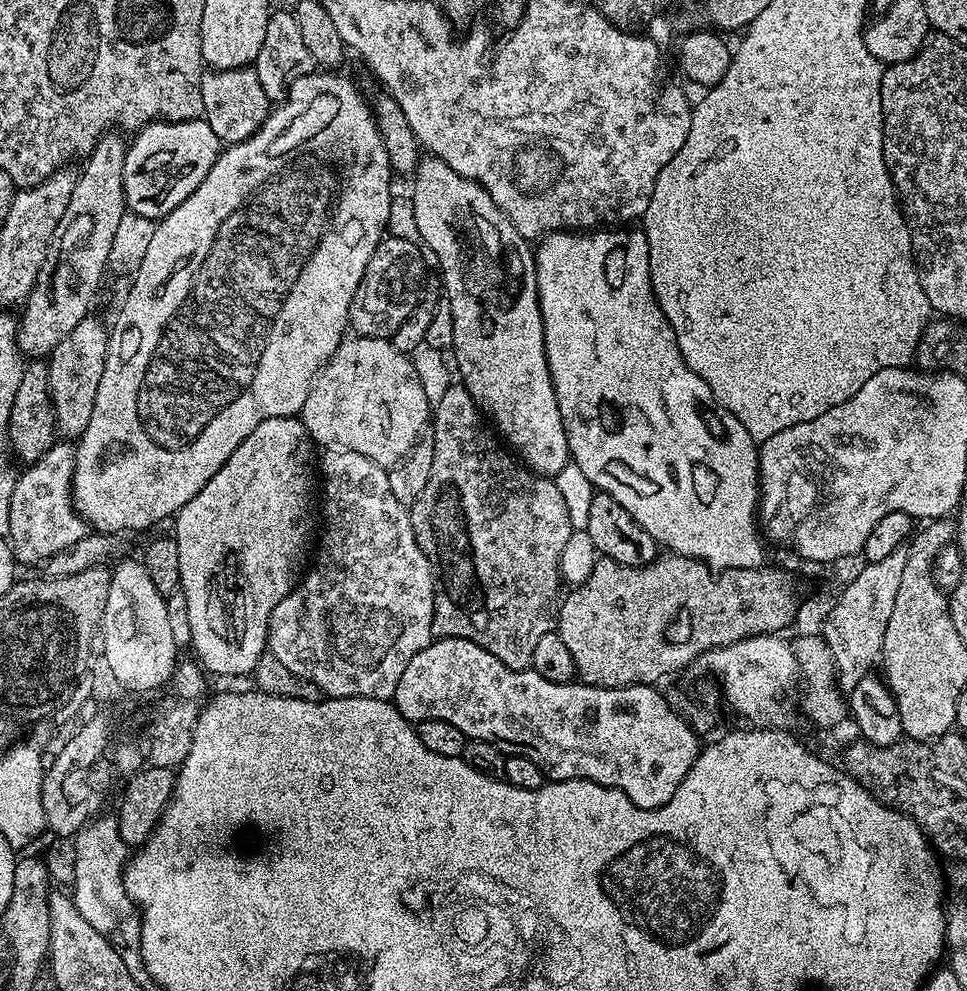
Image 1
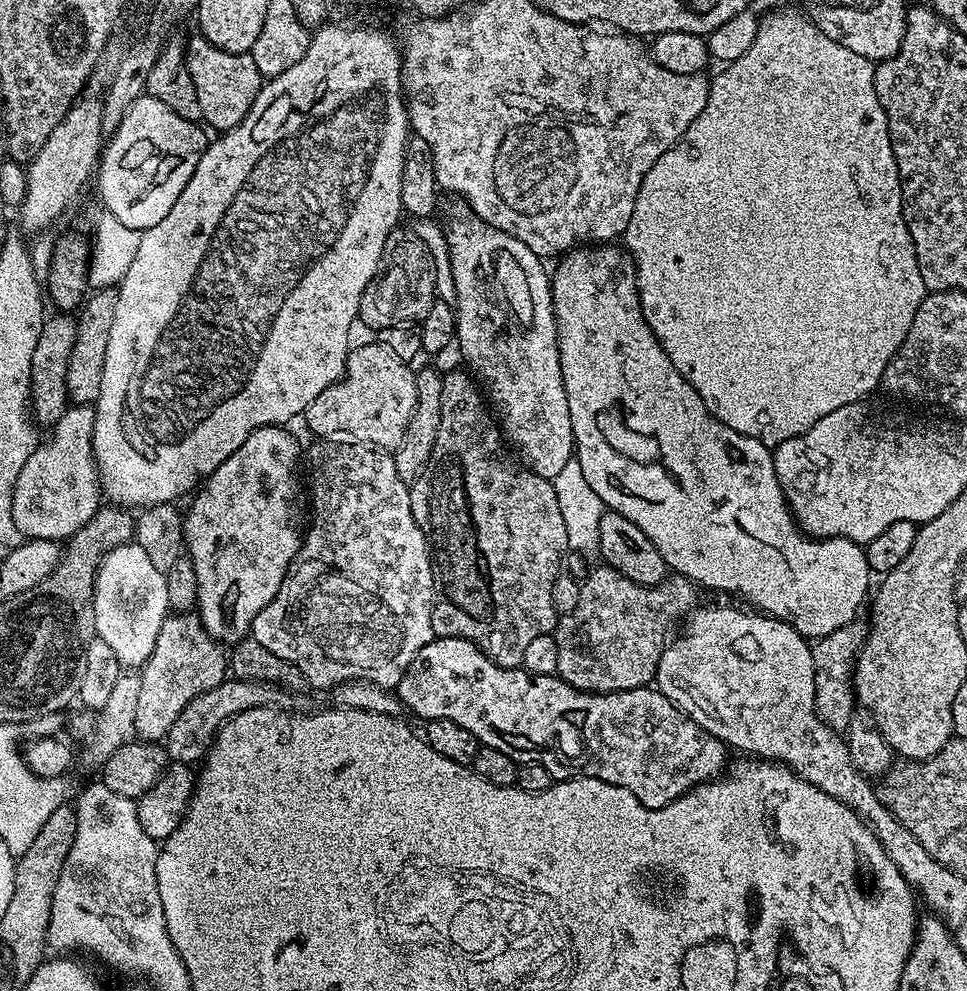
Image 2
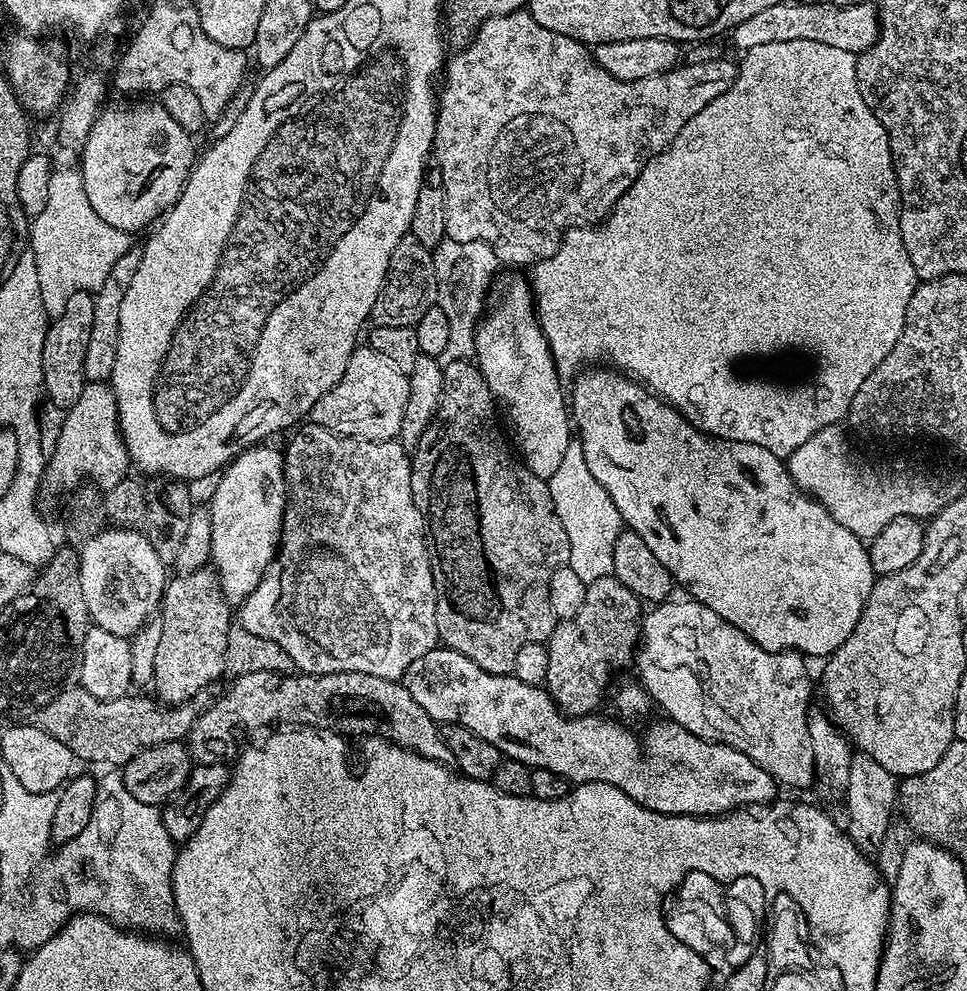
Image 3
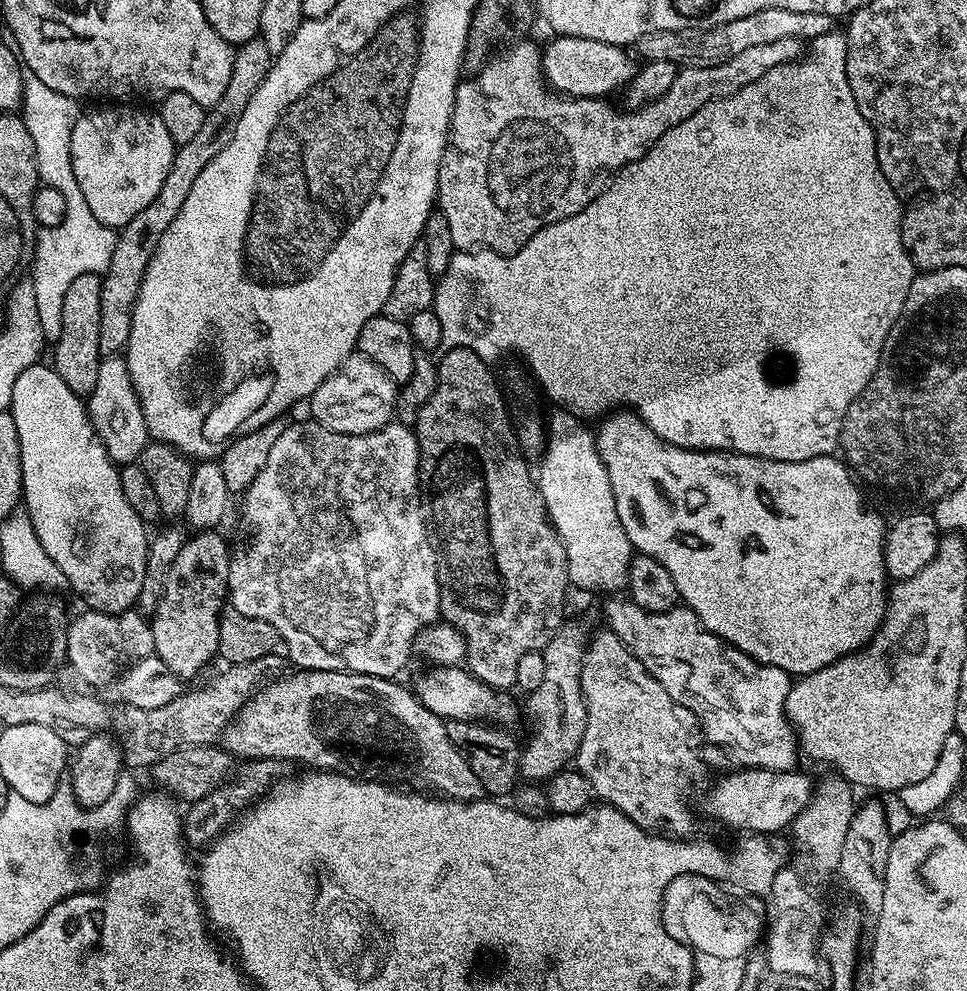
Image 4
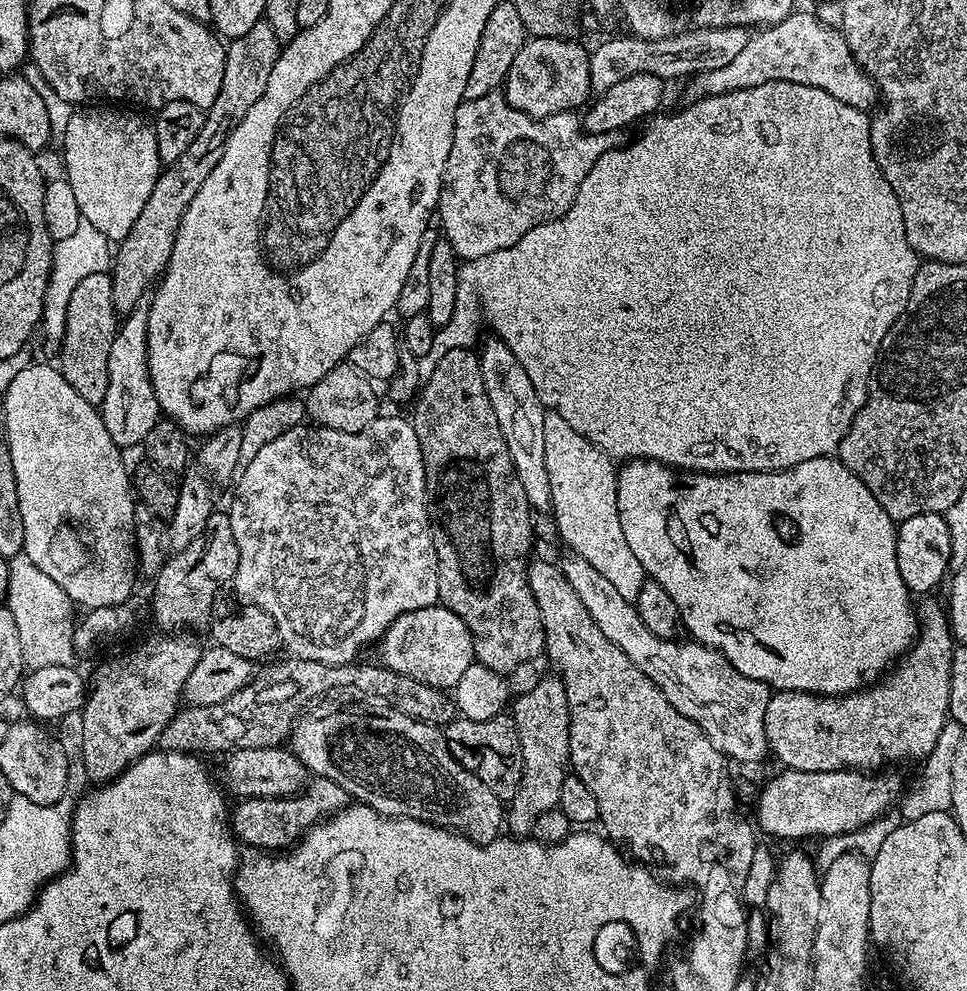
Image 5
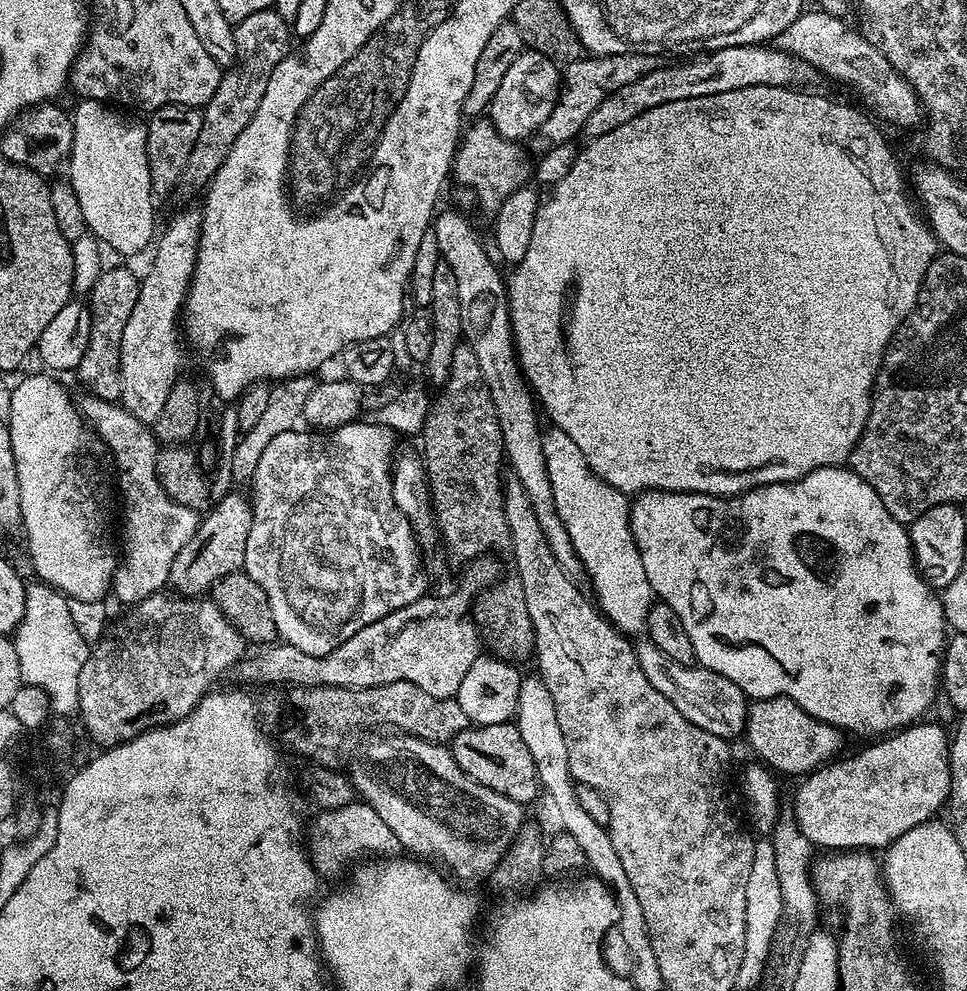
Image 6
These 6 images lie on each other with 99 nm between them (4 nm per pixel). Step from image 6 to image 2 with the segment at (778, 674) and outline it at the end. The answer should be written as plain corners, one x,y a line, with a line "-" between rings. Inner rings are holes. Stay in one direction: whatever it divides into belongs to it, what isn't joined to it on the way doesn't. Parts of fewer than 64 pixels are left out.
588,246
583,250
573,250
559,261
561,264
557,266
556,272
554,268
550,276
558,350
562,362
562,382
566,386
566,406
570,406
570,426
575,440
574,459
582,466
586,482
590,482
594,494
602,498
605,509
622,514
622,518
630,518
630,522
634,522
634,526
638,526
638,530
642,530
642,534
646,534
646,538
654,542
658,554
662,554
675,575
684,576
701,589
737,592
748,603
745,605
751,606
757,613
792,624
794,630
805,638
819,638
853,623
857,619
856,611
868,592
868,576
870,577
863,547
841,536
822,540
801,532
782,494
782,486
778,482
778,474
772,461
773,449
758,442
758,438
750,438
746,434
738,434
738,430
730,430
730,426
718,422
718,418
714,418
710,410
706,410
706,402
702,402
702,398
698,398
698,390
694,390
694,386
690,386
690,382
686,382
686,378
678,374
674,362
670,362
666,350
658,342
642,314
640,294
636,291
636,263
627,251
612,247
616,246

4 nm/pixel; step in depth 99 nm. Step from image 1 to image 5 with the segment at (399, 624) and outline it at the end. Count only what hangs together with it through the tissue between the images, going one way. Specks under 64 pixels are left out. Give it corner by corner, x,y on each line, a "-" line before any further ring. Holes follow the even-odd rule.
380,414
357,432
343,432
300,423
296,428
286,430
284,434
268,442
253,459
245,463
235,484
236,493
232,496
232,508
227,509
230,526
234,530
234,542
238,542
238,570
234,589
236,588
237,594
241,596
239,599
245,605
260,607
274,618
283,647
288,647
293,657
317,660
323,664
353,663
359,657
356,655
367,644
375,645
400,615
408,611
422,610
423,607
430,607
439,601
438,554
434,550
432,523
428,517
426,474
422,450
418,446
418,434
414,434
411,419
404,417
403,420
400,416

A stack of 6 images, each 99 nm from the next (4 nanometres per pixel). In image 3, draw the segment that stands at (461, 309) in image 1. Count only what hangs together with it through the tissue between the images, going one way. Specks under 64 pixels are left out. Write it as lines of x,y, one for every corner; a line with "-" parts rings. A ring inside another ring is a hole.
520,276
506,277
501,282
496,297
493,300
491,297
490,307
476,326
474,362
482,370
482,378
486,378
486,386
490,386
503,419
505,416
509,426
512,427
508,436
517,448
521,461
532,473
543,480
548,480
558,470
559,463
562,462
572,439
570,404
566,399
566,388
556,369
548,339
536,316
536,302
532,295
531,283
525,277
524,280

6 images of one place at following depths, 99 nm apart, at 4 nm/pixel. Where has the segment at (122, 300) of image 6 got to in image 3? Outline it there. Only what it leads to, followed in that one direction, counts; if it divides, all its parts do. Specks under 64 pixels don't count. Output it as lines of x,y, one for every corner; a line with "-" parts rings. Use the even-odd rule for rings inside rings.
79,292
70,294
62,306
62,314
58,314
48,325
46,342
42,346
42,378
44,386
43,395
59,410
67,410
78,402
79,396
85,386
84,363
86,362
86,346
90,342
90,326
94,326
94,295
91,292

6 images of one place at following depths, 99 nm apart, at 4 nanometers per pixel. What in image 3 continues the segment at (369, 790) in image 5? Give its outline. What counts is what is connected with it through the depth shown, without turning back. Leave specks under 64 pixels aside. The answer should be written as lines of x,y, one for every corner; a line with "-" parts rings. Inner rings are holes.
339,672
338,674
284,675
282,673
250,673
242,674
231,681
225,692
221,691
206,711
192,724
186,737
186,747
196,764
231,765
238,755
236,748
236,728
260,728
263,724
272,724
281,720
284,726
303,726
331,730
341,734
348,732
373,732
381,736
381,741
389,745
404,748
408,752
418,754
422,758
436,760
440,764
448,764
452,759
450,750
446,750
446,742
440,733
440,724
410,698
410,690
406,690
400,680
374,678
374,674
358,674
357,672

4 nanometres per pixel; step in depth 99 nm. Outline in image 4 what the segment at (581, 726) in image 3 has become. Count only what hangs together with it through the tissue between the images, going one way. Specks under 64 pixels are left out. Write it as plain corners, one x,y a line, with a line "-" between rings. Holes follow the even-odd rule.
428,666
428,669
417,678
414,683
416,697
436,716
444,720
479,720
481,722
495,722
500,726
508,723
516,716
518,704
511,700
511,695
491,688
472,675
464,666
-
747,766
739,770
741,772
732,772
722,777
704,800
705,810
714,819
729,824
732,827
729,829
743,830
748,834
780,834
810,802
814,780
813,777
803,776
800,770
775,772

